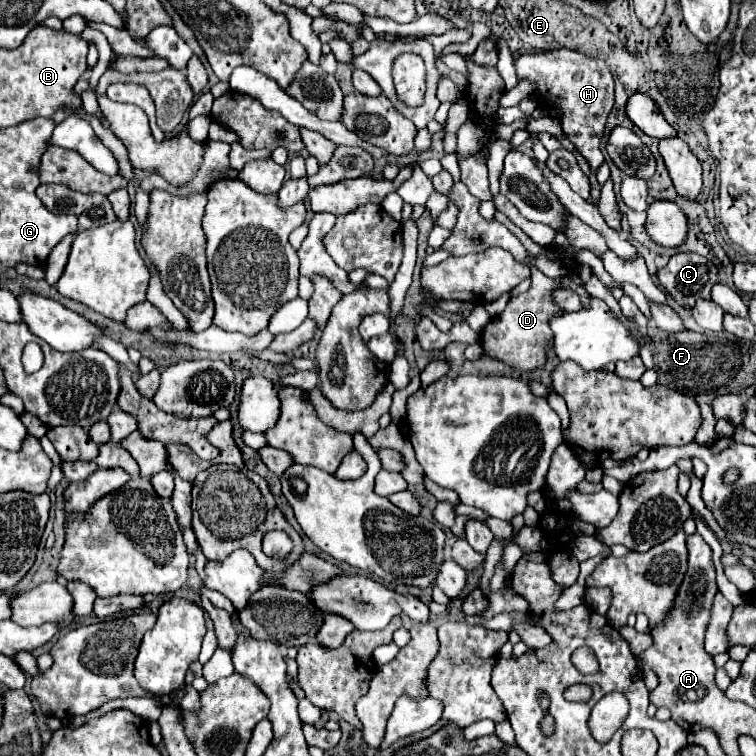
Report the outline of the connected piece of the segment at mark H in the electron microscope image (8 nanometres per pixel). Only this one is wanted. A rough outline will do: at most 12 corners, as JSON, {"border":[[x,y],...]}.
{"border":[[558,48],[514,58],[554,110],[568,140],[598,172],[614,104],[602,60]]}

